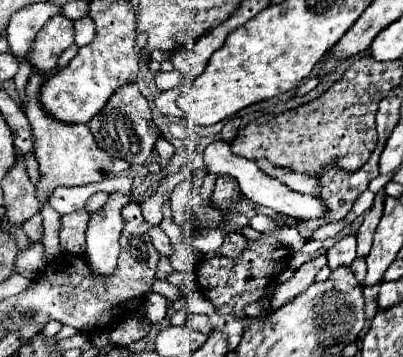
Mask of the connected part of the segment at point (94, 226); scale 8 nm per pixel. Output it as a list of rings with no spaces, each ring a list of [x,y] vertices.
[[[162,181],[158,182],[158,184],[152,184],[152,186],[146,190],[146,194],[144,194],[144,196],[138,196],[138,198],[134,198],[132,194],[112,192],[112,194],[108,194],[106,204],[104,204],[96,214],[90,216],[90,220],[88,220],[88,230],[86,230],[86,252],[84,252],[84,258],[86,258],[86,262],[92,266],[94,272],[98,272],[98,274],[112,274],[112,272],[116,270],[116,260],[118,260],[118,254],[120,254],[118,238],[120,238],[120,230],[122,230],[122,214],[120,214],[122,208],[124,208],[126,204],[130,204],[130,202],[142,204],[148,196],[152,196],[152,194],[158,190],[161,182]]]

